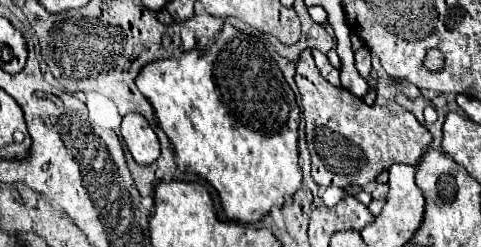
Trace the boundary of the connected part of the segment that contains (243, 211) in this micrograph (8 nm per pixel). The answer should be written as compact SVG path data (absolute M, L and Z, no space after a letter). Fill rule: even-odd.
M224 24L218 38L214 40L212 46L200 50L200 48L192 48L188 52L182 52L178 58L164 58L164 60L154 60L150 64L146 64L138 76L136 76L136 86L138 90L146 96L146 100L152 104L154 112L156 112L156 118L158 118L158 124L160 128L166 132L166 136L170 138L172 146L174 146L174 154L176 154L176 164L182 172L196 172L200 174L204 180L208 180L220 194L220 200L222 200L222 208L226 212L226 216L230 220L238 220L238 222L244 222L244 224L250 224L250 222L258 222L260 218L264 218L272 206L282 206L284 198L292 196L298 188L300 188L300 182L302 182L302 170L298 166L298 124L300 124L300 108L296 104L296 98L294 98L294 92L292 88L288 86L288 82L284 80L282 76L282 70L278 68L278 64L274 62L274 58L270 56L270 52L266 50L262 38L258 36L252 36L252 34L246 34L238 28L234 28L232 24Z

